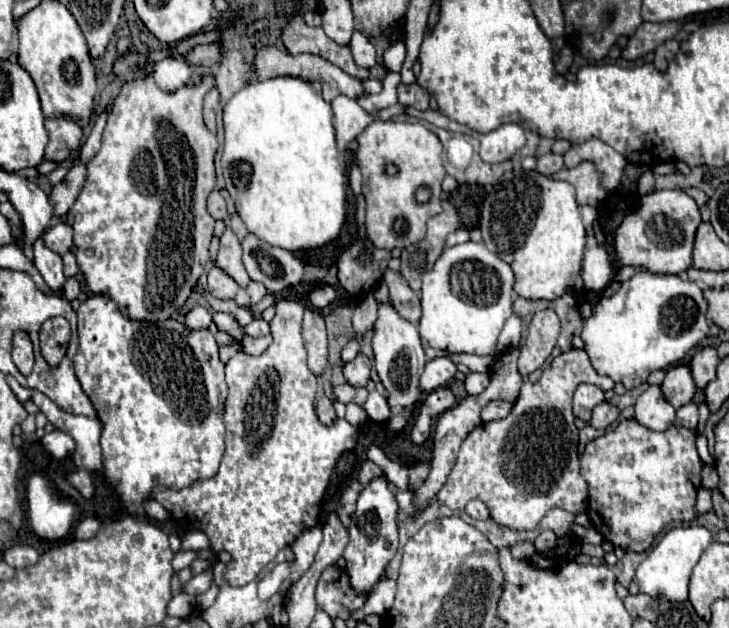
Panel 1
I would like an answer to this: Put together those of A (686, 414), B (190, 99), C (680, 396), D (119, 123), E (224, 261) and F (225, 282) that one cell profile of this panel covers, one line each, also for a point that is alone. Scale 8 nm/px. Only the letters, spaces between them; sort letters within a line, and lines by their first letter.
A
B D
C
E
F

